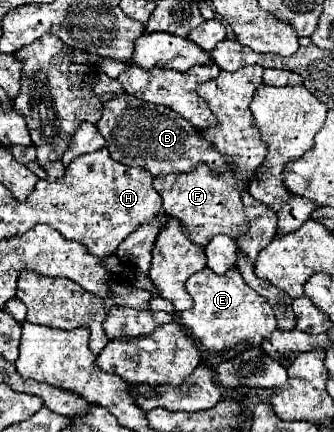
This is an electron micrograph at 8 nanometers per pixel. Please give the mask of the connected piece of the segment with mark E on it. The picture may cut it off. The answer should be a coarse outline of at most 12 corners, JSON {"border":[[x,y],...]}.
{"border":[[237,268],[185,286],[181,324],[209,352],[259,344],[273,308]]}

